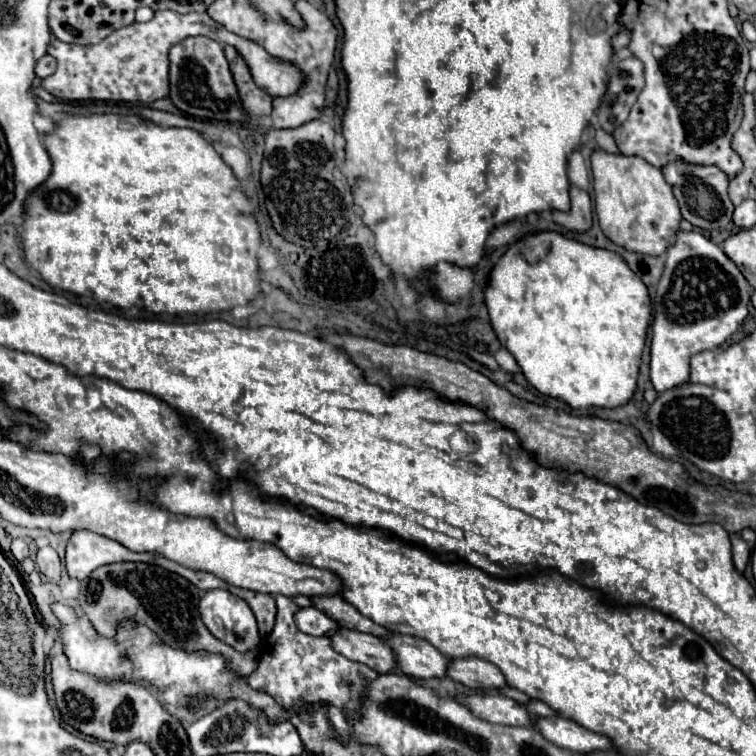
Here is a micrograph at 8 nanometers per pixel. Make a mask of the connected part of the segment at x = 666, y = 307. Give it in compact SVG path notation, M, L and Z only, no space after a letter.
M679 230L675 234L675 242L667 250L665 272L657 286L657 296L653 302L655 322L653 322L653 340L651 340L651 384L657 392L671 390L675 386L685 384L689 378L689 358L703 350L713 350L721 346L747 318L749 312L749 282L741 274L741 270L723 254L723 250L713 244L703 234L691 230Z

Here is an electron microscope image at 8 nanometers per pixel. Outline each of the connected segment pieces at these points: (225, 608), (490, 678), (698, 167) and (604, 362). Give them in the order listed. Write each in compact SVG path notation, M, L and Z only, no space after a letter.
M209 590L201 598L199 612L211 634L237 652L253 652L259 648L257 620L245 600L227 590Z
M451 658L447 676L471 690L491 690L507 686L499 668L481 658Z
M673 160L661 168L667 184L673 188L673 194L681 206L681 216L697 228L715 230L725 228L733 216L733 204L727 196L727 174L717 166L707 164L691 164L685 160Z
M535 232L507 248L489 272L483 294L499 342L513 354L527 382L541 394L563 398L571 408L615 408L633 396L651 300L645 284L633 276L619 254L571 240L559 232Z

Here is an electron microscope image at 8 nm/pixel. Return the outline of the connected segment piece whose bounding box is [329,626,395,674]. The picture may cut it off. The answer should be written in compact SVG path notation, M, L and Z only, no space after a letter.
M339 626L335 634L329 638L331 638L333 650L343 654L349 660L361 662L379 674L387 674L395 670L395 658L391 654L391 648L373 634Z

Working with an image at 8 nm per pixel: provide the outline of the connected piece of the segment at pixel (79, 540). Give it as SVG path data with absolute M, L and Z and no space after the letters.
M89 530L73 532L65 554L67 574L77 580L85 580L99 566L125 562L125 560L143 562L143 554L131 552L123 544Z

